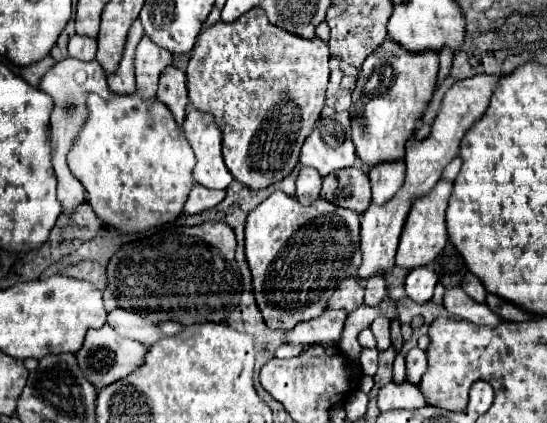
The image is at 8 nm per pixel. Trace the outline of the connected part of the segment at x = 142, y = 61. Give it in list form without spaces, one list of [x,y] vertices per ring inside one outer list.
[[[142,36],[136,46],[134,66],[136,66],[136,94],[142,100],[150,100],[156,96],[160,74],[172,64],[172,54],[164,48],[156,48],[148,36]]]

